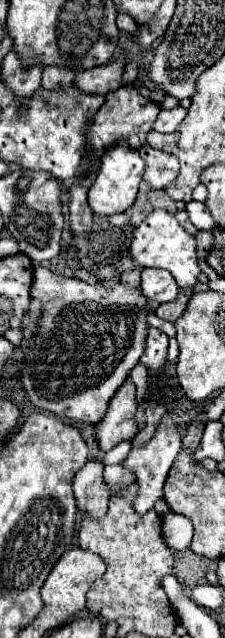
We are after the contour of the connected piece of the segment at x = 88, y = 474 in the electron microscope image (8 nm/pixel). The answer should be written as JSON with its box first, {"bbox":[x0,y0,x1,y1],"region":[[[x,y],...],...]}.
{"bbox":[73,460,109,518],"region":[[[99,460],[87,462],[73,478],[73,494],[81,514],[103,518],[109,504],[109,488],[103,482],[103,464]]]}

